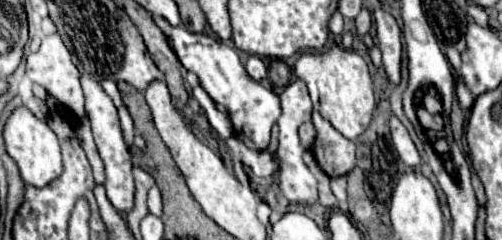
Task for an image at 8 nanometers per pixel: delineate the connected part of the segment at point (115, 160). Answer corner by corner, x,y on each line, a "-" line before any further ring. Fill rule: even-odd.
82,76
82,88
84,88
84,96
86,96
86,112
92,124
92,132
94,132
94,140
98,146
98,152
106,164
106,192
108,198
112,202
112,206
118,212
126,212
132,208
132,196
134,196
134,178
132,178
132,162
130,162
130,152
122,140
122,130
120,130
120,122
118,122
118,114
116,108
112,104
112,100
106,96
106,92
100,88
98,82
94,82
88,76

